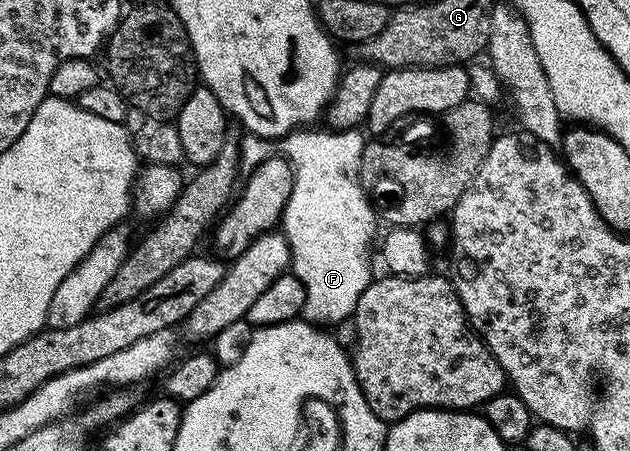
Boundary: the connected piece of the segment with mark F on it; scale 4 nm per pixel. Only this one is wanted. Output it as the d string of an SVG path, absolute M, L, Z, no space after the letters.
M357 128L328 132L329 134L312 130L308 131L310 134L298 146L289 150L289 158L297 169L297 175L293 178L293 191L290 194L288 191L284 199L280 225L289 241L291 272L305 286L304 321L321 328L333 328L344 318L354 317L359 296L363 296L369 287L369 241L373 238L377 218L373 215L373 206L365 199L360 184L349 175L349 170L356 168L361 153L366 153L366 135L361 135L362 131Z

